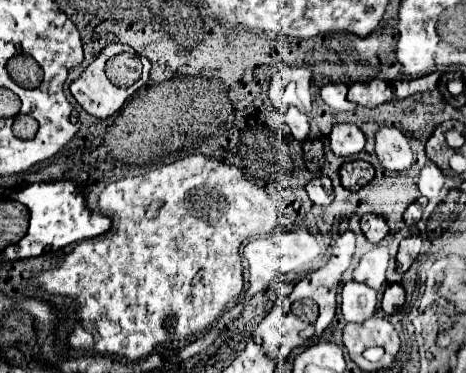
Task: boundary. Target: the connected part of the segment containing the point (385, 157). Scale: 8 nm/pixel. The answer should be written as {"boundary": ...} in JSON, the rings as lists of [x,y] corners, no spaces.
{"boundary":[[[381,127],[375,137],[377,157],[389,171],[405,171],[413,165],[409,137],[397,127]]]}

